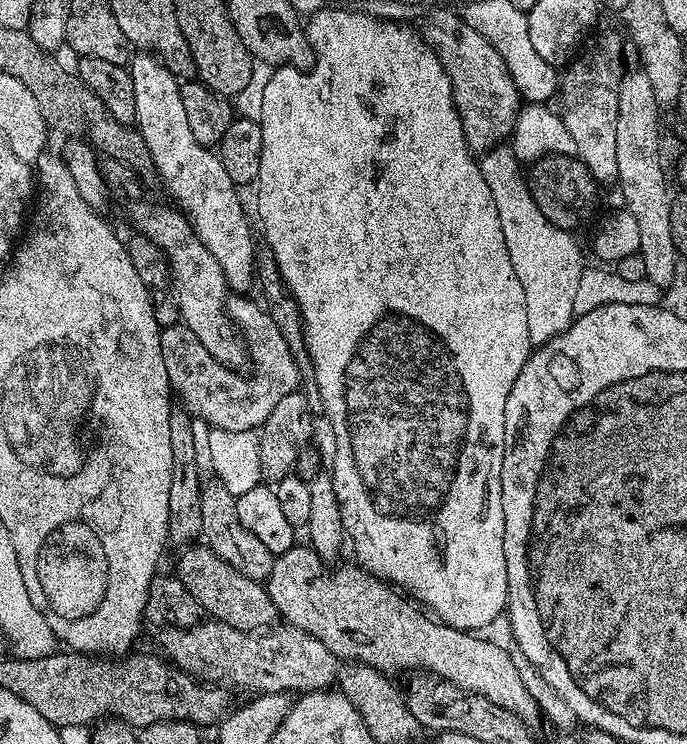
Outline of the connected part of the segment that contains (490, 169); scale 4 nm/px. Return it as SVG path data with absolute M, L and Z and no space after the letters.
M501 142L488 149L479 157L482 178L486 178L486 186L494 198L494 206L498 210L498 222L502 222L502 238L506 238L506 250L510 254L510 263L514 265L514 274L518 274L518 282L522 282L522 294L526 294L526 330L530 330L530 342L534 346L545 344L567 329L576 316L574 297L577 295L578 282L586 267L584 252L575 240L573 233L567 228L554 226L542 214L538 202L534 202L532 189L526 179L522 161L515 150L507 143Z

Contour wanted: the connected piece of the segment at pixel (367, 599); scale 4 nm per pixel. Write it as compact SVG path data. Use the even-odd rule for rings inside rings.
M294 546L290 550L286 550L281 556L276 557L272 572L269 574L266 581L268 590L268 597L274 602L279 619L287 622L291 627L302 630L306 634L310 634L310 638L318 638L318 642L322 642L322 646L326 646L326 650L330 650L330 654L334 654L337 661L352 661L356 664L365 664L368 667L373 667L374 670L387 674L395 674L394 672L408 672L407 674L415 673L419 670L424 674L435 674L441 680L450 682L454 686L458 686L464 692L473 696L481 696L490 702L494 702L496 706L502 706L502 710L510 710L519 720L524 721L525 724L535 725L536 718L538 719L538 709L534 698L530 696L529 691L523 686L521 675L518 674L517 667L511 661L511 651L508 648L504 649L502 645L495 644L492 640L483 640L483 635L473 634L471 631L463 628L451 628L448 624L441 624L439 620L433 618L421 605L413 602L403 591L397 590L393 585L380 580L376 576L371 576L367 570L357 566L355 563L349 562L344 564L341 568L332 569L326 561L311 548L311 546Z

